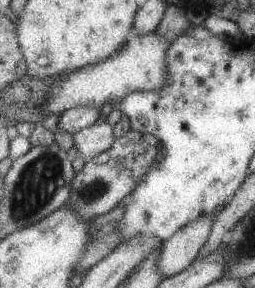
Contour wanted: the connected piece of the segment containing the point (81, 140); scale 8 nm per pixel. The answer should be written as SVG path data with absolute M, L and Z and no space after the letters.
M98 121L93 126L74 134L75 147L85 162L113 147L116 142L113 126L106 121Z

